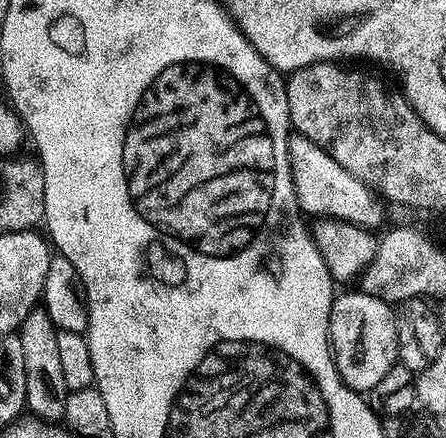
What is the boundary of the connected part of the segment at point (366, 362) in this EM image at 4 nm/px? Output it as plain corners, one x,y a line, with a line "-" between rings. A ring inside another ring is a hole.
339,293
330,313
330,348
342,382
353,390
369,392
398,361
397,320
391,303
383,298

